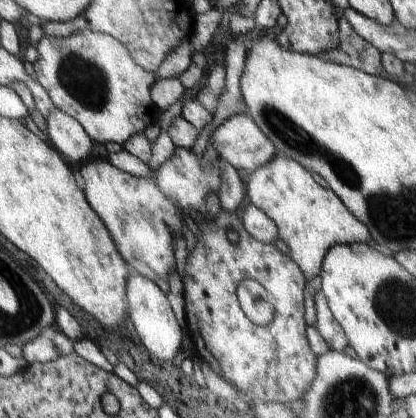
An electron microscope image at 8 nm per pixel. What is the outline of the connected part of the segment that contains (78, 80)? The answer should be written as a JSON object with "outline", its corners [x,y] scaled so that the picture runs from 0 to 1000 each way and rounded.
{"outline":[[[202,72],[166,81],[166,86],[103,89],[84,105],[94,139],[79,156],[94,201],[108,213],[137,261],[178,282],[209,325],[236,342],[308,340],[325,321],[339,321],[353,301],[385,297],[389,263],[363,239],[363,203],[373,182],[344,167],[310,134],[305,117],[269,86],[252,79]]]}

